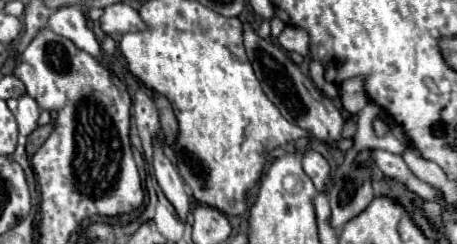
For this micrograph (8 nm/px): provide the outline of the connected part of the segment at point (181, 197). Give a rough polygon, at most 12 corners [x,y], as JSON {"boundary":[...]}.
{"boundary":[[154,145],[154,173],[162,193],[174,205],[180,221],[190,211],[186,185]]}

